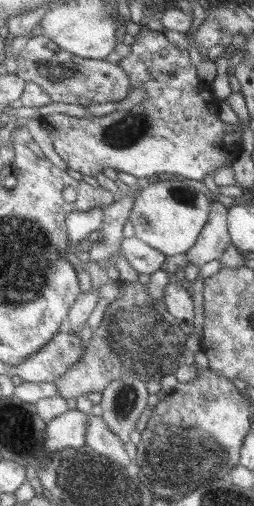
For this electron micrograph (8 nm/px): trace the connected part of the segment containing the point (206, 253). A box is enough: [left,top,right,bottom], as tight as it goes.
[185,200,230,268]

